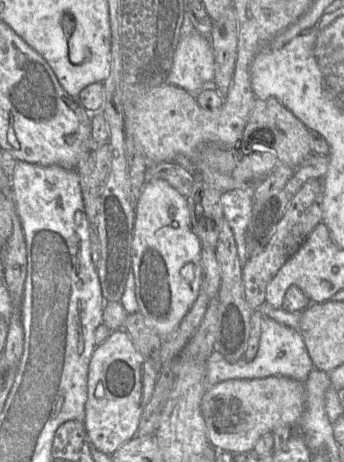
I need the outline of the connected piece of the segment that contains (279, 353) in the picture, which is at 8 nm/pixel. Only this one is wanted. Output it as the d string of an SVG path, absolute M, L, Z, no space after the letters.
M262 316L259 349L256 357L250 362L241 359L236 363L230 363L218 351L214 351L206 362L205 379L208 387L231 379L260 379L274 375L290 377L304 383L312 369L314 366L300 331L282 325L272 318Z

